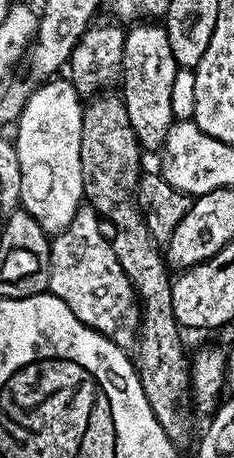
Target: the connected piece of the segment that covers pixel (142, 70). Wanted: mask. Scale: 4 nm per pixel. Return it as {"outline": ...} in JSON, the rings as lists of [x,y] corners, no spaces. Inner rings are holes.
{"outline":[[[136,23],[124,34],[124,63],[122,66],[122,96],[130,127],[145,150],[163,146],[174,123],[170,94],[174,87],[177,63],[170,49],[165,26],[160,23]]]}

